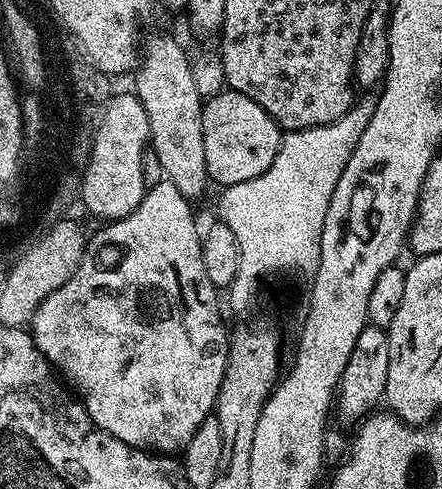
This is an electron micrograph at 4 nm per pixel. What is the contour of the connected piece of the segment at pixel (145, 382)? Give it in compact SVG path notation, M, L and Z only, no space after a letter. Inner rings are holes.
M150 187L146 191L145 196L139 202L139 206L135 206L135 210L131 210L131 214L127 214L123 218L106 223L105 228L101 228L97 233L88 237L85 246L85 256L81 259L81 265L75 270L75 274L71 274L71 278L67 278L67 282L63 282L63 286L59 286L59 290L55 290L46 298L39 306L39 310L33 316L31 321L31 331L33 333L33 341L39 346L39 350L49 359L49 363L63 377L64 383L79 397L82 404L85 405L87 414L95 422L95 426L99 426L107 434L111 434L115 438L119 438L119 442L127 442L132 448L144 448L148 451L158 454L177 454L180 453L191 442L191 438L195 434L195 430L199 430L199 426L205 421L209 415L216 409L217 395L221 389L221 383L225 377L225 367L227 366L227 358L229 357L229 337L230 333L225 332L225 324L221 321L221 308L217 305L217 295L219 289L216 284L211 282L211 278L207 278L207 269L203 266L203 250L201 242L202 233L197 233L197 224L193 221L193 207L189 202L177 202L181 204L161 204L161 192L157 188Z

